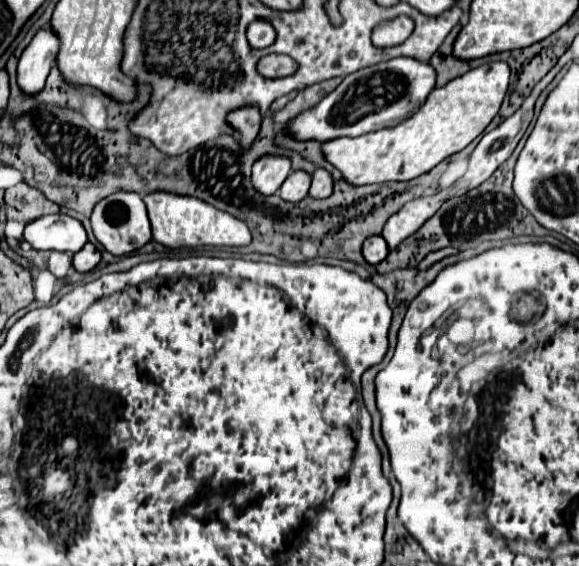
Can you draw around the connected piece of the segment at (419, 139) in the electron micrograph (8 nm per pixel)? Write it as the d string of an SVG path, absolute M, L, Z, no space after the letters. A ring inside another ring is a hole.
M493 62L473 68L449 84L435 88L427 102L409 120L357 138L347 136L325 142L325 158L341 170L347 182L355 186L413 180L429 172L451 154L461 152L489 126L507 94L509 76L511 68L507 62Z

